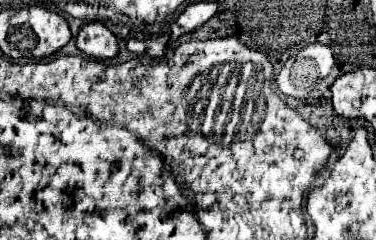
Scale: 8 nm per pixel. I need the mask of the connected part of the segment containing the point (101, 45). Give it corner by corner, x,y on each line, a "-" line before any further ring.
98,21
82,25
82,29
76,37
76,45
82,53
86,53
88,57
94,57
94,59
110,59
110,57
118,55
116,37
112,35
110,29
106,29

